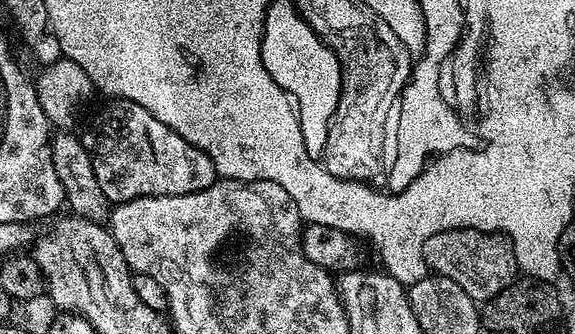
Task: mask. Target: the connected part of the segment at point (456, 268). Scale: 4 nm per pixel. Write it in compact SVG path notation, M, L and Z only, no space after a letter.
M472 227L442 231L429 237L423 256L428 272L457 281L457 285L461 285L461 289L465 289L465 293L480 305L497 296L517 278L515 250L510 239L490 231L478 231Z

